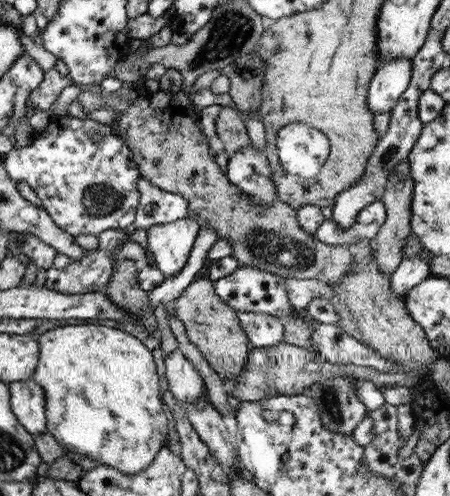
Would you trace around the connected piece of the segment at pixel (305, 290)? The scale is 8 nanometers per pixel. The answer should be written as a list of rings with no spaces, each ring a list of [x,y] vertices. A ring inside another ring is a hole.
[[[288,278],[286,280],[287,292],[290,304],[297,310],[305,309],[310,301],[314,301],[314,297],[328,297],[332,300],[334,290],[332,286],[322,280],[314,280],[314,278]]]

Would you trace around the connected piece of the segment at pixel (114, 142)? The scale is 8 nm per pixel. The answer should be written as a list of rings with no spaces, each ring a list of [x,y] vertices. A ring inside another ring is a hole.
[[[87,112],[84,119],[69,114],[52,115],[48,125],[35,134],[30,145],[14,147],[3,159],[14,182],[27,182],[42,200],[42,206],[53,222],[73,237],[79,234],[97,235],[106,229],[124,229],[136,220],[141,202],[140,168],[133,158],[133,151],[118,134],[115,125],[94,112]]]

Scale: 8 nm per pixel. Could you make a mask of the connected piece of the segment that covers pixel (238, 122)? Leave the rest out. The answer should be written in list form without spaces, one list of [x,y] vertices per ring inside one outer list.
[[[222,105],[218,117],[216,117],[216,134],[222,140],[228,156],[240,152],[250,144],[250,138],[246,131],[246,124],[242,120],[241,114],[227,105]]]

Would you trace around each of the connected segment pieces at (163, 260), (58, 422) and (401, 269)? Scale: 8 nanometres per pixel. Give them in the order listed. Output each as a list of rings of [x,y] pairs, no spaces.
[[[189,217],[174,224],[154,224],[148,227],[148,252],[156,260],[165,278],[184,268],[199,232],[199,225]]]
[[[95,324],[55,327],[41,335],[38,334],[36,339],[40,343],[41,354],[33,379],[45,389],[45,406],[48,418],[48,430],[46,432],[50,433],[64,450],[95,460],[100,465],[112,466],[114,470],[124,471],[125,474],[138,474],[153,465],[157,455],[161,453],[164,442],[166,442],[166,424],[168,424],[168,420],[166,420],[166,414],[164,414],[164,404],[162,404],[162,396],[160,396],[160,378],[156,374],[156,364],[154,364],[152,351],[148,350],[139,338],[124,332],[124,330]]]
[[[423,251],[424,255],[416,253],[414,257],[403,257],[402,262],[390,275],[390,286],[394,296],[403,298],[412,287],[430,277],[430,259],[426,257],[430,252]]]

